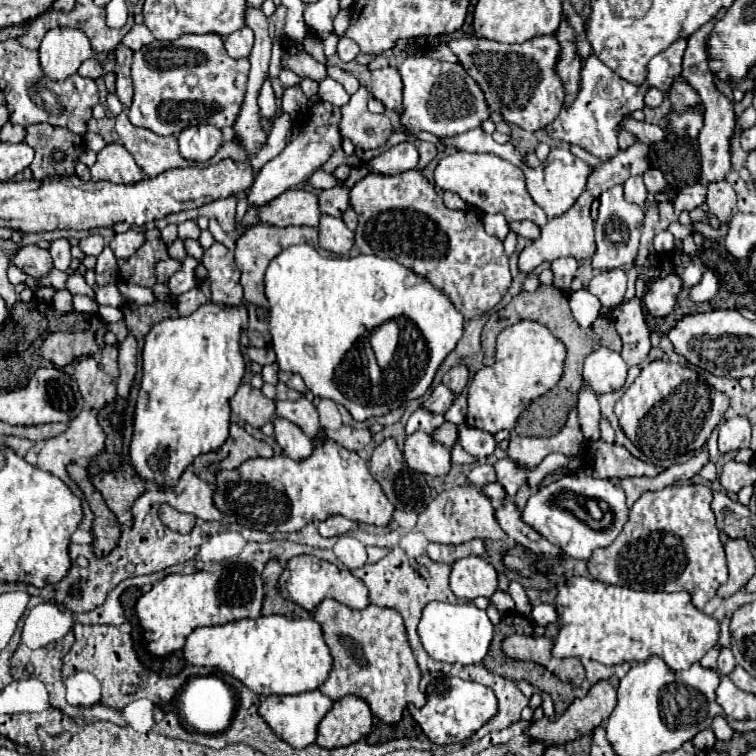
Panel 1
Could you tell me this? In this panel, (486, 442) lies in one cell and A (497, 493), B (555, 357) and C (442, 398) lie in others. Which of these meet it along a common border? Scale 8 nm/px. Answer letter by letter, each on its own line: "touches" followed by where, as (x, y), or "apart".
A: apart
B: touches (479, 428)
C: apart

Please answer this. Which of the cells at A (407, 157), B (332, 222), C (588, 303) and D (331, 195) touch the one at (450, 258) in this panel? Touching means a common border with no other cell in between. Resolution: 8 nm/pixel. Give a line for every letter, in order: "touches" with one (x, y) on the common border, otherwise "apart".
A: touches (392, 175)
B: touches (354, 240)
C: apart
D: touches (348, 197)

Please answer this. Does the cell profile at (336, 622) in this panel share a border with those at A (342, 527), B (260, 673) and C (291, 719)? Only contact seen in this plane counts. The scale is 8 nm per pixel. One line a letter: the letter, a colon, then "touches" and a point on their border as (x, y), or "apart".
A: apart
B: touches (327, 647)
C: touches (324, 695)

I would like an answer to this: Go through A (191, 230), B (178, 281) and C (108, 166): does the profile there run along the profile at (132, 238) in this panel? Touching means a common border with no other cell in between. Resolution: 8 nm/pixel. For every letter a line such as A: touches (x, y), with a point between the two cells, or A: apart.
A: apart
B: apart
C: apart

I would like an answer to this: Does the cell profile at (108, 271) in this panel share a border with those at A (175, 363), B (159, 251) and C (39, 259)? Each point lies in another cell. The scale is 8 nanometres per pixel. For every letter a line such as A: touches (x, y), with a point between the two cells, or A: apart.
A: apart
B: touches (118, 269)
C: apart

